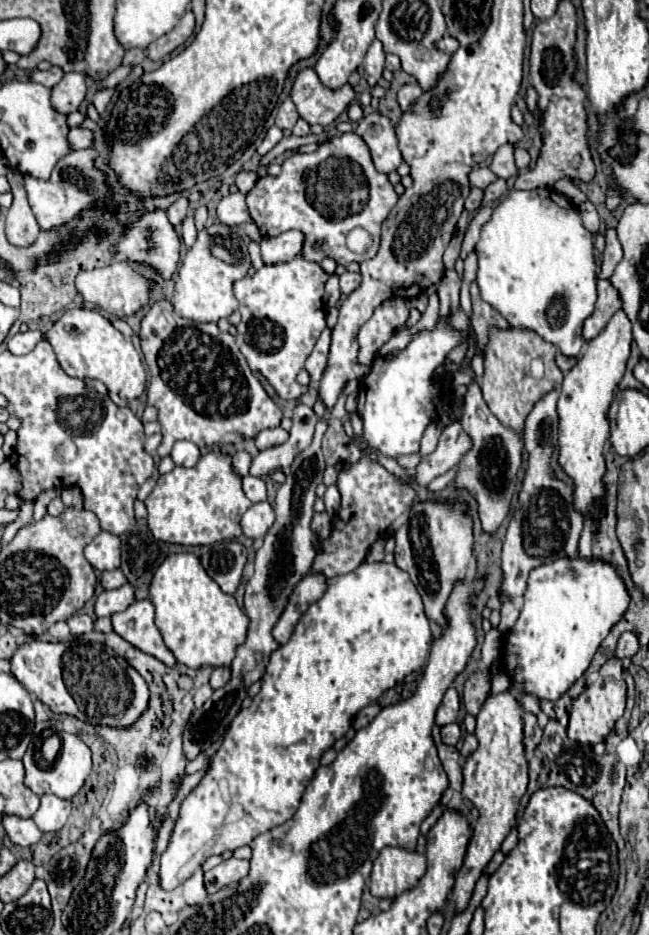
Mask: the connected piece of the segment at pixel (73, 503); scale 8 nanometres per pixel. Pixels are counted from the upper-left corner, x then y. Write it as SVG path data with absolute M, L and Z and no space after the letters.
M67 486L61 492L61 500L65 502L65 506L71 508L83 508L83 494L77 486Z

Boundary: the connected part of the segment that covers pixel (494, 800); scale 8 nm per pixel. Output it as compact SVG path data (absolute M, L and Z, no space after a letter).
M503 692L499 696L487 696L479 716L475 736L479 740L479 748L465 760L463 766L463 790L461 796L471 800L479 810L479 820L473 826L473 836L467 846L465 862L455 876L455 888L451 892L451 900L455 902L455 912L463 912L471 898L473 886L481 876L487 862L501 848L501 842L511 832L513 820L517 816L523 794L527 792L527 760L523 748L523 708L509 694Z

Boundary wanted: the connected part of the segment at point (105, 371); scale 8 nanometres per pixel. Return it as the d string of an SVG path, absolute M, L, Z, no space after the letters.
M71 308L65 310L65 314L47 330L45 334L47 342L53 346L57 360L61 364L61 368L75 378L93 378L99 380L107 386L109 392L119 394L119 398L123 400L133 400L139 398L145 392L145 382L147 382L147 374L145 368L141 364L141 356L137 354L137 350L133 348L133 342L129 338L125 338L119 330L113 328L113 324L95 308Z

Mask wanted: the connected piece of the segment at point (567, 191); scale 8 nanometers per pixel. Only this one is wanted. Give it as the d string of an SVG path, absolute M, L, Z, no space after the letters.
M557 180L555 182L555 190L559 192L559 194L563 194L567 200L571 200L573 204L581 204L581 202L585 202L587 200L587 196L571 182L571 180Z

